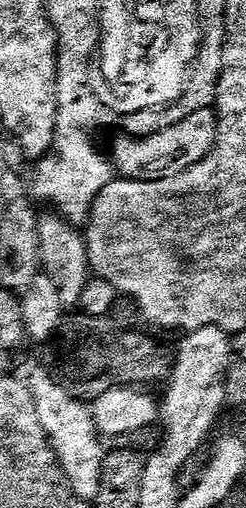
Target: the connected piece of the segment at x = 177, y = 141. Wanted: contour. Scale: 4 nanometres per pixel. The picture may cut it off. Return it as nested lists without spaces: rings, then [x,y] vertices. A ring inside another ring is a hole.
[[[197,107],[190,117],[178,121],[178,125],[170,125],[170,129],[143,137],[121,134],[120,140],[110,150],[110,162],[125,179],[158,181],[174,177],[174,173],[182,173],[190,169],[190,165],[198,165],[198,161],[202,161],[216,148],[217,137],[218,117],[215,110],[212,107]]]

